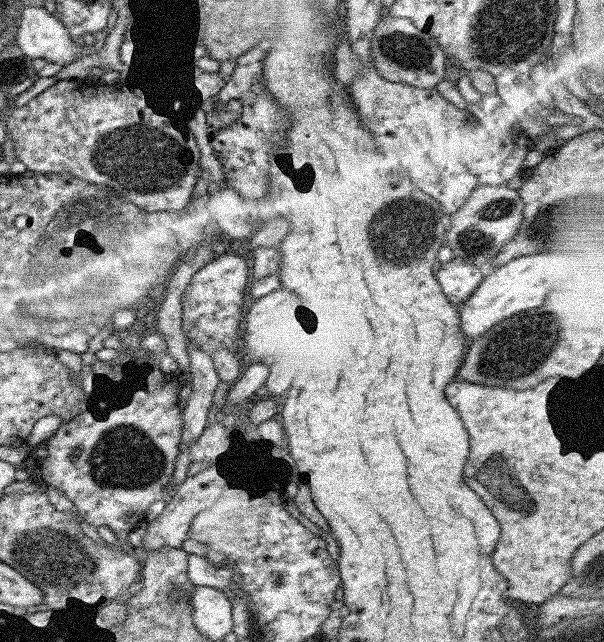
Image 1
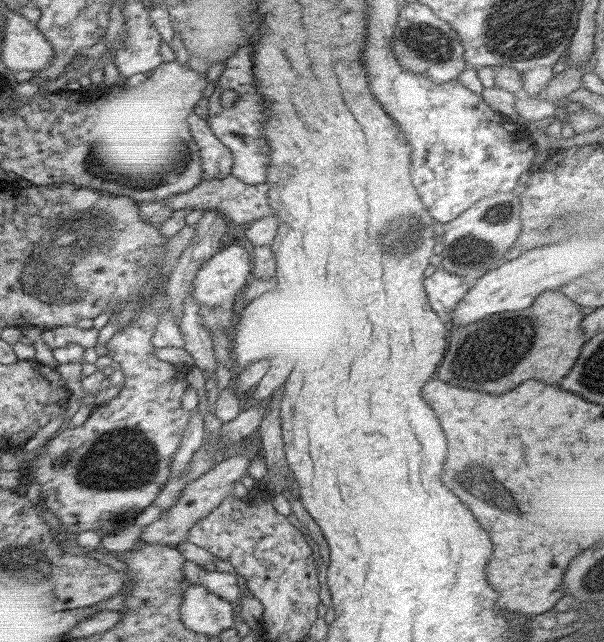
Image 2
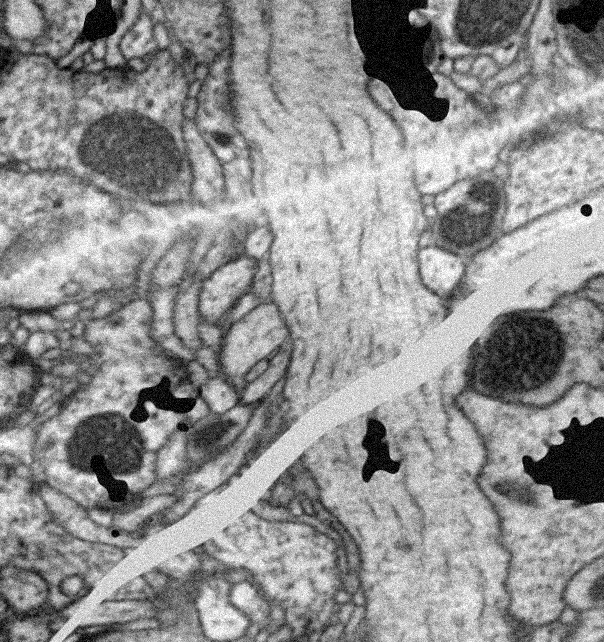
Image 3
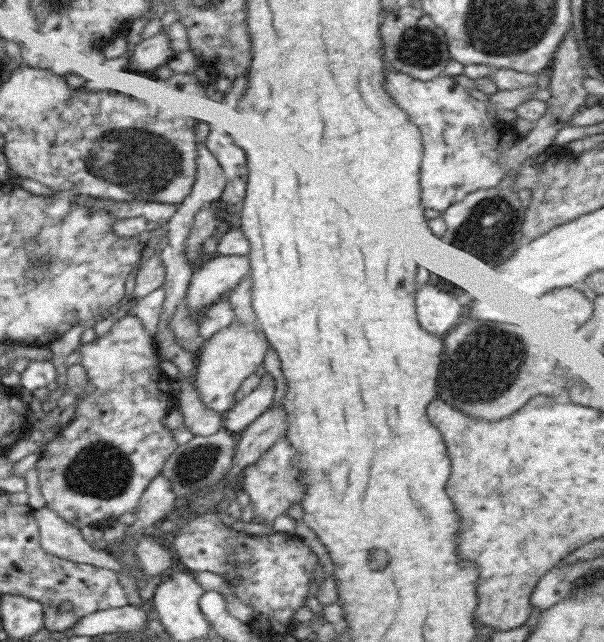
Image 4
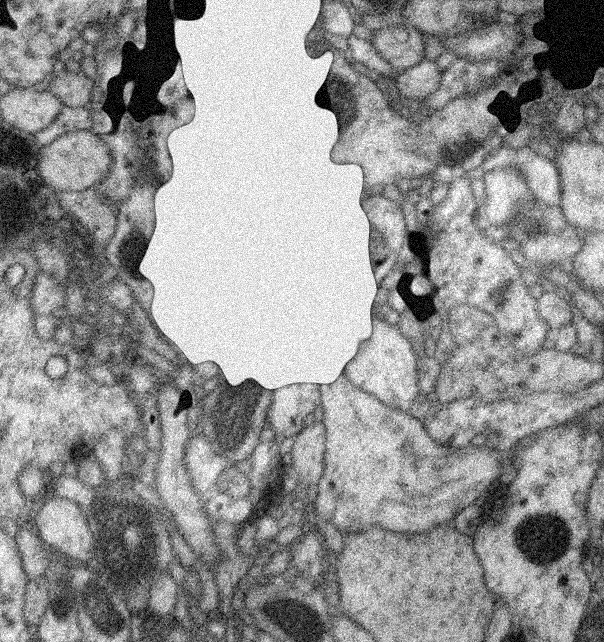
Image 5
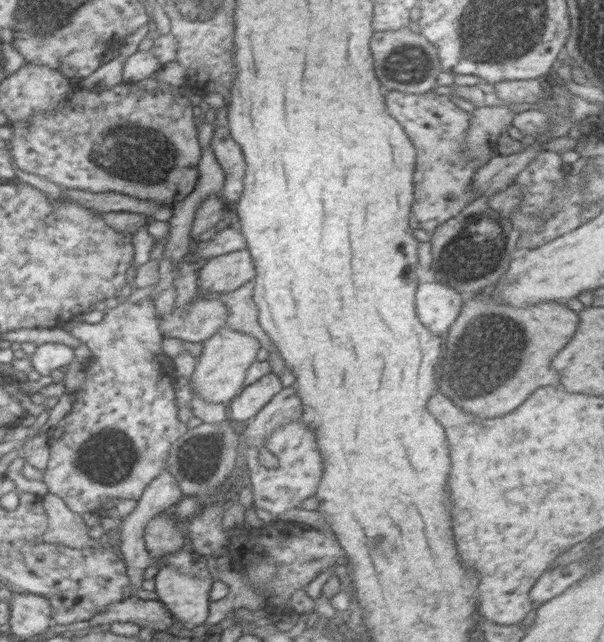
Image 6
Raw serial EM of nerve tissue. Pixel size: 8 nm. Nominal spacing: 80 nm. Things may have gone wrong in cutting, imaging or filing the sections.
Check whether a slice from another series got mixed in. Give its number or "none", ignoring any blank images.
5

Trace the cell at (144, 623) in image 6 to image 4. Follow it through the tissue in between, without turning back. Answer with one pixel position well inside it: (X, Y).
(110, 622)

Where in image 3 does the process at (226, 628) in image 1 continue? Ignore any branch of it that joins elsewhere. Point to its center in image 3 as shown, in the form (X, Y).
(222, 621)

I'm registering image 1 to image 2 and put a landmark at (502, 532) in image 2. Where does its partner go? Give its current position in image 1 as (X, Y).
(509, 526)

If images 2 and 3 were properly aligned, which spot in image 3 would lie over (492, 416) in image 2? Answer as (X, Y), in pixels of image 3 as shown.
(542, 422)

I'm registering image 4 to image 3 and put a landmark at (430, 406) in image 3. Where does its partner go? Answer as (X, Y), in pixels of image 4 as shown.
(409, 414)

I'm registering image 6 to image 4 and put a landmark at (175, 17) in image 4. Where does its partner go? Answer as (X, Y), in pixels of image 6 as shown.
(170, 26)

